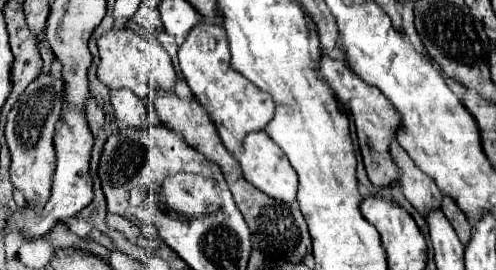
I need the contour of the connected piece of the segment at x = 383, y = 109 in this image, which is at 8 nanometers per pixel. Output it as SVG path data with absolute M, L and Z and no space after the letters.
M322 57L320 61L320 73L328 81L328 85L334 89L336 99L350 109L352 117L356 119L356 135L360 153L364 159L364 167L368 171L368 179L378 189L388 189L398 183L400 171L396 169L396 163L392 161L392 155L388 153L388 145L396 139L396 129L400 129L400 117L396 117L396 109L392 109L392 103L380 93L380 89L364 83L356 73L350 71L348 63L344 59L330 59Z

